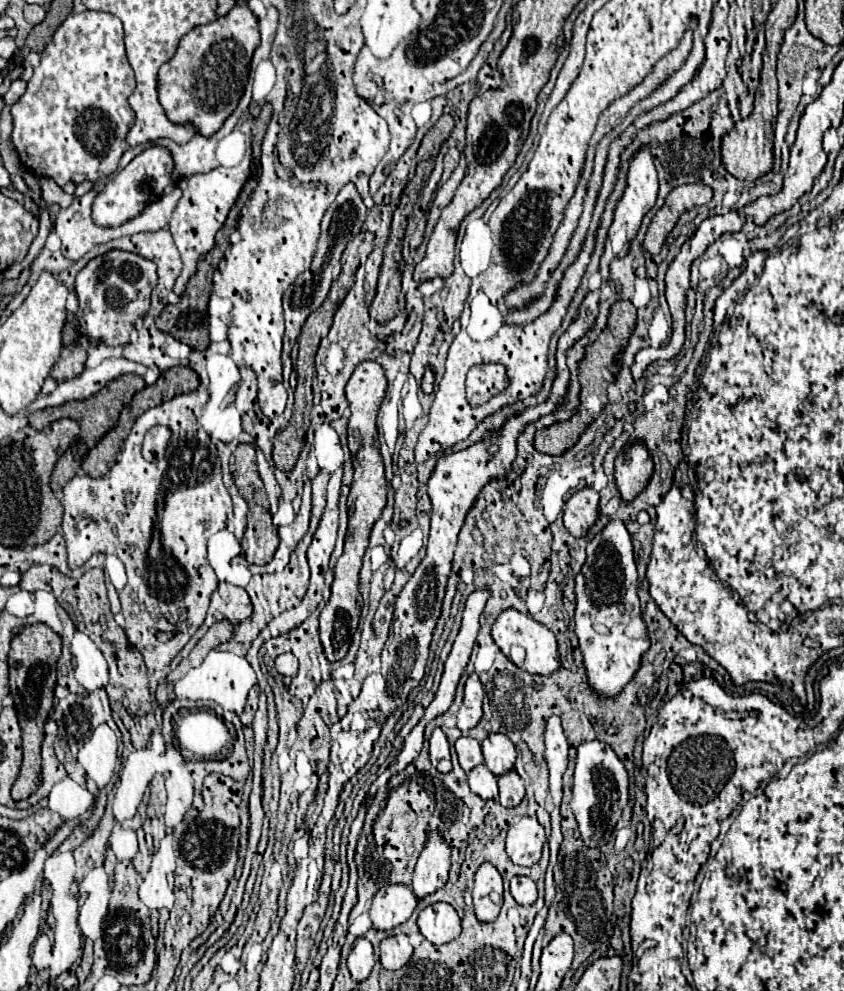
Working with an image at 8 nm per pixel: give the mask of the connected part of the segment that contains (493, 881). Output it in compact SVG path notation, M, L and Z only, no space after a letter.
M483 862L475 874L473 886L475 914L481 922L495 920L503 904L503 880L491 862Z

